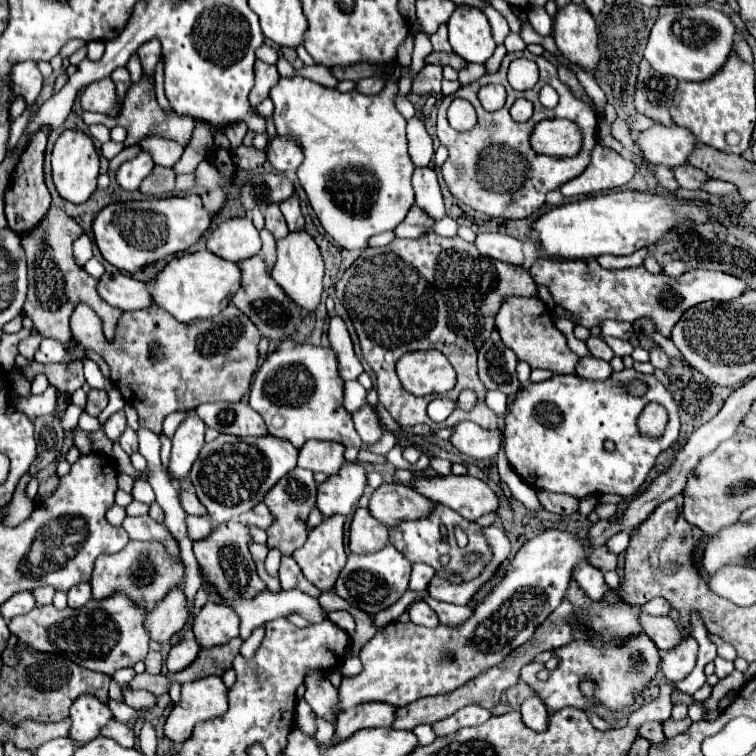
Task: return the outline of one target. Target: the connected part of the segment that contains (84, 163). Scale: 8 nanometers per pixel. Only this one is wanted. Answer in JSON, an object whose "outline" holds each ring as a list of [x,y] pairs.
{"outline":[[[64,130],[52,150],[52,176],[54,176],[54,184],[60,192],[60,196],[74,204],[86,202],[90,198],[90,194],[96,190],[98,168],[100,168],[98,152],[92,144],[92,138],[80,130]]]}

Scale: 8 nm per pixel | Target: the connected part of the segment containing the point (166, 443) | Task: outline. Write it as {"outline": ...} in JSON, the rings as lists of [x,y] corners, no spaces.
{"outline":[[[161,432],[159,434],[159,438],[161,440],[161,462],[166,470],[166,472],[168,472],[168,476],[170,476],[170,470],[168,470],[168,462],[170,462],[170,453],[171,453],[171,439],[169,439],[167,436],[165,436],[163,434],[163,432]]]}

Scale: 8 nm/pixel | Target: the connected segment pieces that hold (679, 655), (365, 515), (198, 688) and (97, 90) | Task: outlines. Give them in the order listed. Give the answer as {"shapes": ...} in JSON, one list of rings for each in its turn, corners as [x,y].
{"shapes":[[[[684,638],[672,650],[662,652],[662,670],[672,684],[676,684],[678,678],[684,678],[686,674],[692,672],[696,664],[696,652],[698,644],[694,638]]],[[[356,508],[350,524],[350,542],[348,548],[352,554],[378,552],[388,544],[390,526],[372,518],[366,508]]],[[[208,676],[182,686],[182,700],[170,712],[164,734],[174,744],[190,738],[198,722],[222,716],[228,710],[228,688],[220,676]]],[[[102,78],[102,80],[88,84],[82,90],[80,104],[82,104],[82,110],[88,110],[88,112],[100,112],[112,118],[120,114],[120,102],[118,102],[116,86],[112,78]]]]}

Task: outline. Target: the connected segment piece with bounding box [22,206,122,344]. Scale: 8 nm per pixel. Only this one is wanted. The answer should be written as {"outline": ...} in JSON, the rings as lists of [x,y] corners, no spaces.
{"outline":[[[52,206],[44,214],[44,218],[32,230],[24,232],[24,236],[22,236],[22,246],[24,246],[26,258],[28,258],[28,298],[24,302],[24,312],[26,312],[26,316],[32,318],[34,328],[44,338],[46,336],[54,338],[60,344],[68,344],[72,340],[68,318],[80,302],[86,302],[94,310],[98,310],[98,316],[104,322],[108,340],[114,338],[114,330],[116,330],[118,318],[122,314],[120,308],[108,306],[108,302],[104,302],[98,296],[98,292],[96,292],[98,280],[92,278],[82,266],[78,266],[74,262],[72,242],[76,238],[80,238],[82,234],[84,234],[84,230],[78,226],[78,222],[74,218],[70,218],[64,210]]]}

